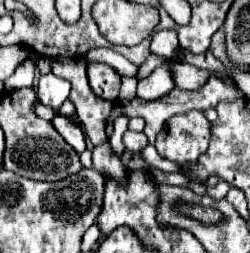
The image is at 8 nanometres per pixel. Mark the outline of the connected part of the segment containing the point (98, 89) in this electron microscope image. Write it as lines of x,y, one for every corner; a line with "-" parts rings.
88,63
88,83
96,97
102,97
106,101
118,99
120,89
120,75
104,63

